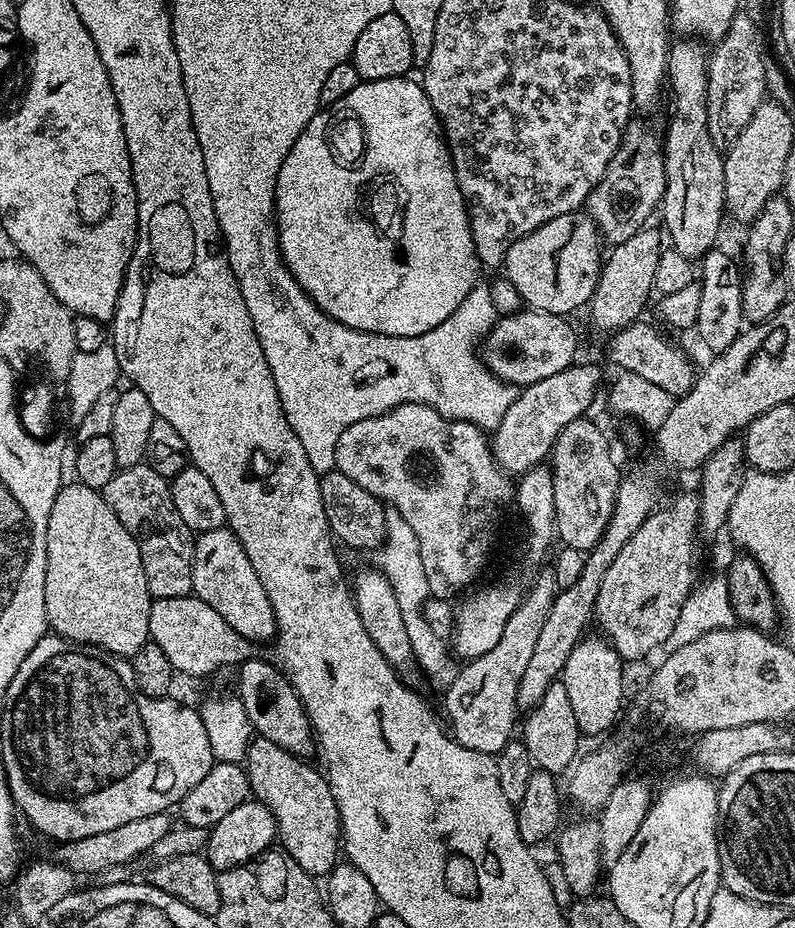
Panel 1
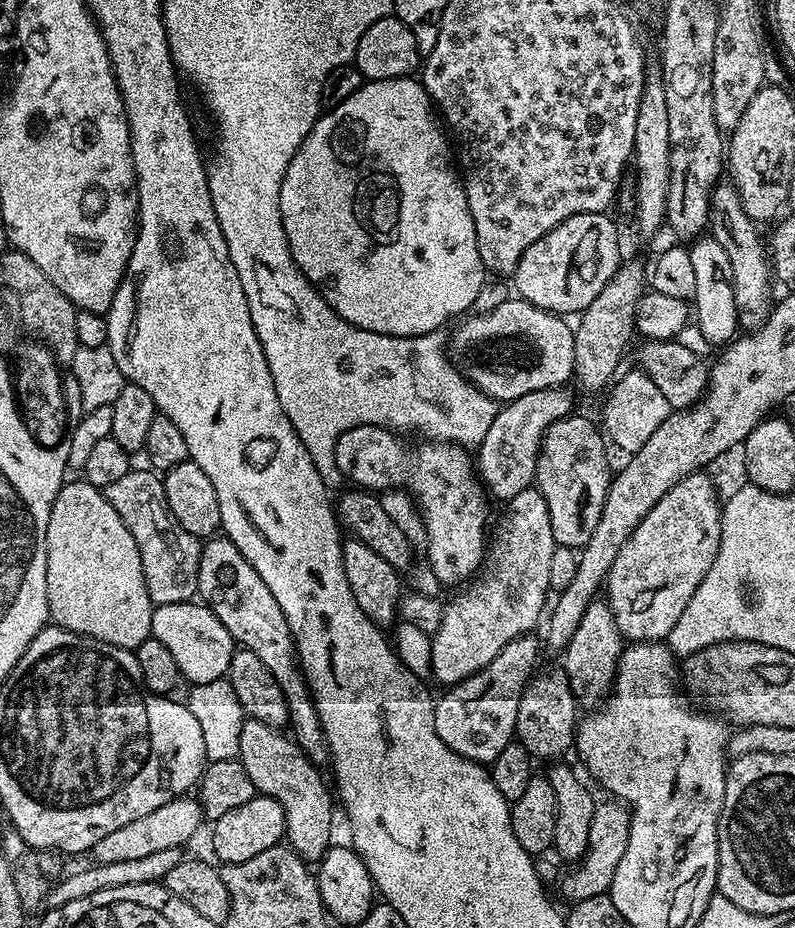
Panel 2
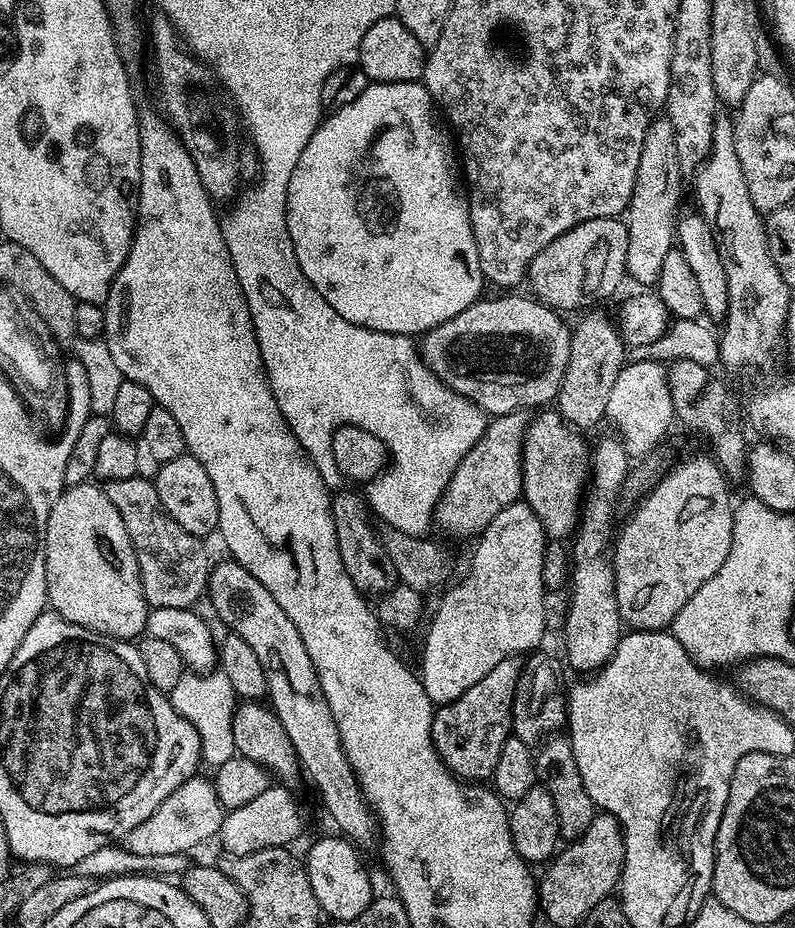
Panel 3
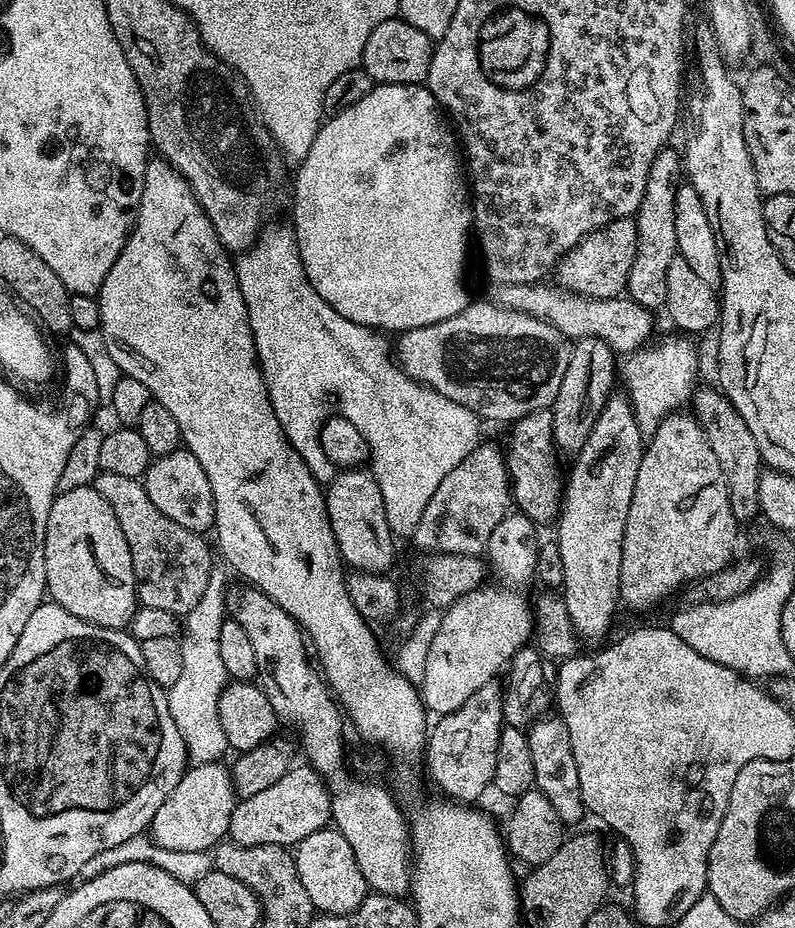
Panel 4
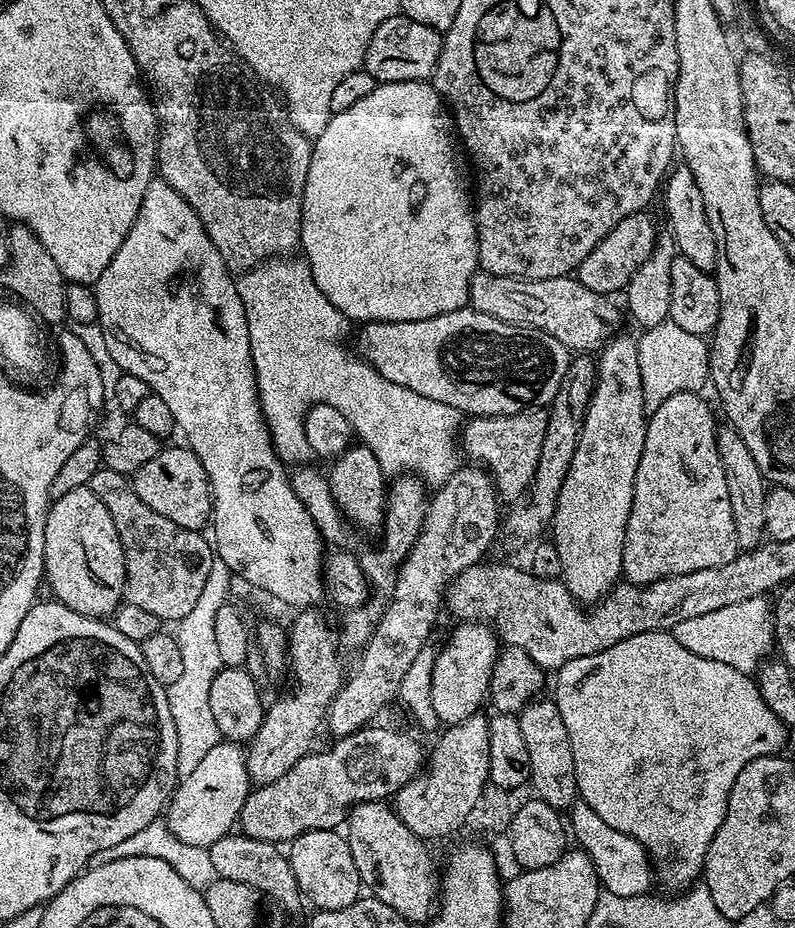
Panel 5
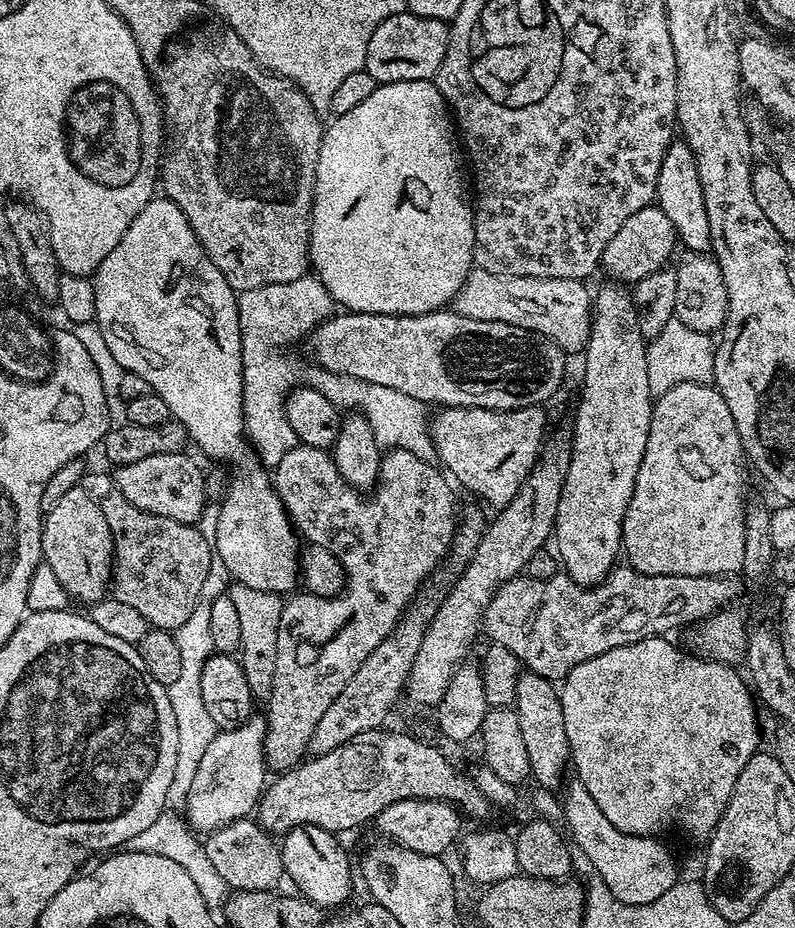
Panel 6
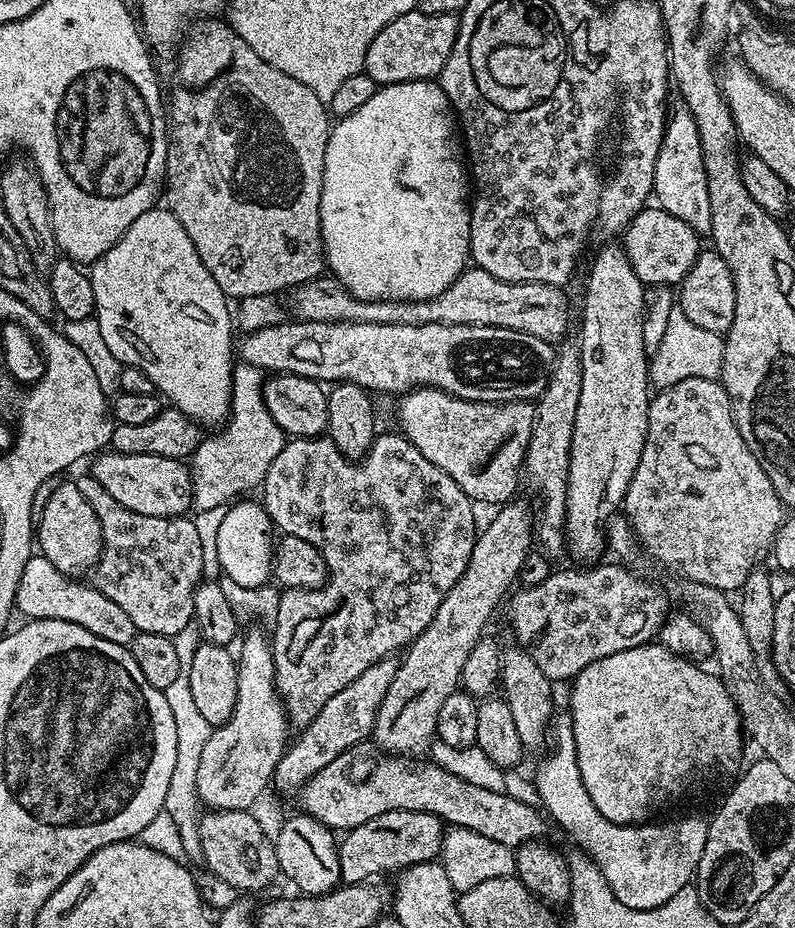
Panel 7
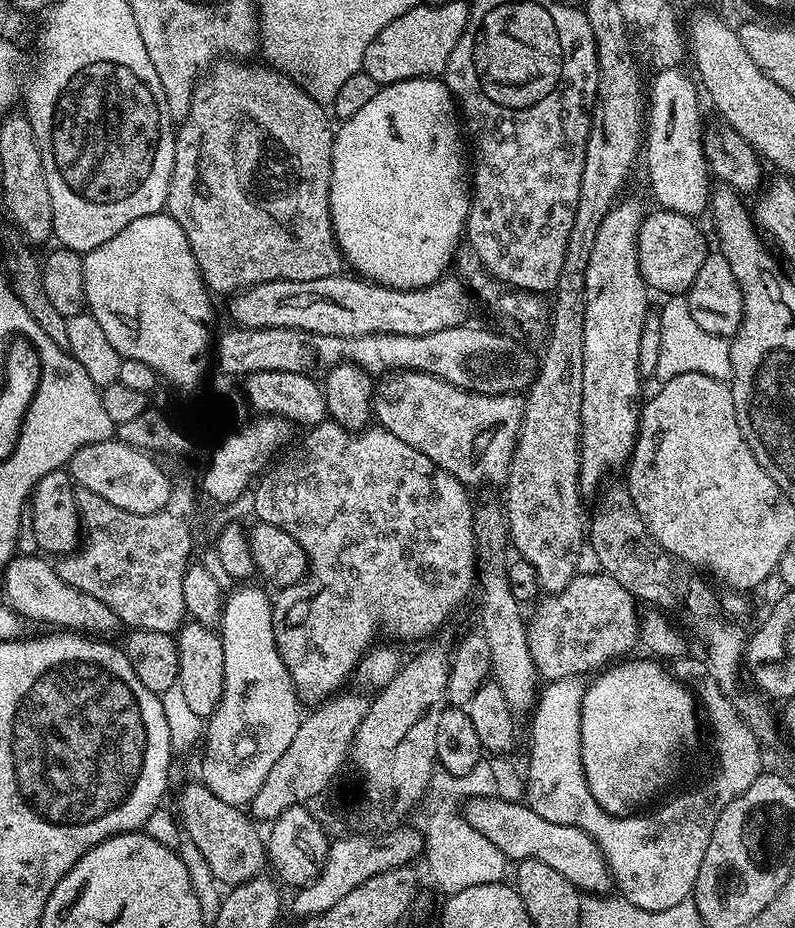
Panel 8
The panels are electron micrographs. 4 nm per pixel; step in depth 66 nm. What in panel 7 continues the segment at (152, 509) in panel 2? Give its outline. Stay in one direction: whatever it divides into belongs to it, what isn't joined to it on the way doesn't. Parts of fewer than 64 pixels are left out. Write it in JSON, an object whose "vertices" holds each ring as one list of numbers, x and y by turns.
{"vertices":[[90,474,75,477,74,483,82,490,82,498,94,506,98,522,102,526,104,551,100,553,94,575,94,586,106,598,111,598,134,622,137,632,162,634,174,637,194,620,194,594,202,582,203,556,202,543,195,530,194,519,183,516,151,516,126,510,122,502,117,502,109,492]]}

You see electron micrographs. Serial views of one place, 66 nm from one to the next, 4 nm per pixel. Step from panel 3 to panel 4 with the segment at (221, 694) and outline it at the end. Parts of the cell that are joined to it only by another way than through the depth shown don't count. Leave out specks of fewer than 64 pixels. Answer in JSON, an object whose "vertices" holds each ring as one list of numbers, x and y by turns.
{"vertices":[[214,568,207,580,205,593,198,598,194,609,184,617,180,638,181,676,174,682,174,686,166,690,170,716,183,736,189,761,193,765,217,763,224,758,224,752,229,751,226,734,223,733,222,722,218,717,218,698,228,683,225,666,218,655,218,635,227,615,227,589,225,574,220,568]]}

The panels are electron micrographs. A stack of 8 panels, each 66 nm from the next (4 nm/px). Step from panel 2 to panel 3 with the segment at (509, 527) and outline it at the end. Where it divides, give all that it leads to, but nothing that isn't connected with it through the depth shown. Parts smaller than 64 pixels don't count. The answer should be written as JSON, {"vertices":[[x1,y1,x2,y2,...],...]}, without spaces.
{"vertices":[[523,499,514,501,495,516,490,526,484,528,478,543,480,545,472,552,468,577,456,585,453,583,443,593,445,596,441,598,432,621,431,616,427,621,428,633,424,636,424,649,420,652,418,675,426,694,436,706,462,698,474,682,482,682,482,678,486,678,486,674,490,674,490,670,494,670,494,666,498,666,498,662,507,656,520,656,539,649,540,639,544,636,546,589,542,582,542,554,546,533,542,522,538,522,536,511]]}

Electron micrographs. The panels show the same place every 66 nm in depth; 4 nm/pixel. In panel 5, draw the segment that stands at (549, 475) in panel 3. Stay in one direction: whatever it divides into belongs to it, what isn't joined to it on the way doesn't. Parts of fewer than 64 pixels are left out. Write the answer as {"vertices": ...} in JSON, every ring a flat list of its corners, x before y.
{"vertices":[[543,407,509,416,473,416,462,428,462,452,485,469,496,483,496,495,504,502,516,502,527,493,534,472,538,470,538,454,542,454,542,438,546,438,548,413]]}

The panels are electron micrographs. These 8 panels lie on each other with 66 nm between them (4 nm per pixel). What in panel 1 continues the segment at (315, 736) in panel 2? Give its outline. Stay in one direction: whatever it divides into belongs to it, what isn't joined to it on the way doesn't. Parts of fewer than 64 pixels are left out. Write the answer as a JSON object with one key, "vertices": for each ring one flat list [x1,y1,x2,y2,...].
{"vertices":[[225,526,199,533,195,542,191,595,218,610,218,614,222,614,222,618,242,634,242,638,253,642,271,641,276,634,274,606,270,606,270,598,266,598,266,590,254,566,250,566,250,558,239,538]]}

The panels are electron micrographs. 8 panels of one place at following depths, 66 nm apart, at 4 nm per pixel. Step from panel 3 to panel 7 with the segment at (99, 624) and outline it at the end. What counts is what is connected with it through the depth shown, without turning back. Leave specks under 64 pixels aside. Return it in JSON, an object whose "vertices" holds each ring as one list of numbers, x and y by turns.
{"vertices":[[74,482,57,483,42,510,38,523,34,528,34,540,38,545,39,555,46,557,62,574,73,578,83,577,83,572,95,569,100,561,100,553,104,551,102,542,102,526,98,522,98,514,94,514,94,506,82,498,82,490]]}

